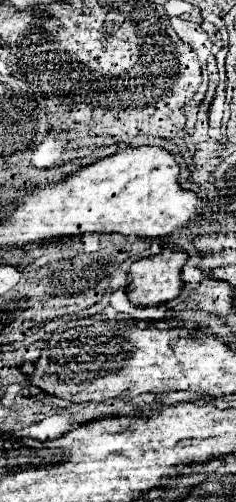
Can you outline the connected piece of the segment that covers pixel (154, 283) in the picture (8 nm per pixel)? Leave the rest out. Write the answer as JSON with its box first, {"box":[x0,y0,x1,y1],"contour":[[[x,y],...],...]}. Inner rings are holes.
{"box":[127,246,189,306],"contour":[[[163,246],[163,250],[157,256],[149,256],[149,258],[141,258],[137,262],[131,264],[129,268],[129,288],[127,288],[127,296],[135,306],[155,306],[155,304],[165,304],[173,298],[177,298],[183,290],[183,280],[181,280],[181,268],[187,264],[189,256],[183,250],[171,250],[167,246]]]}

